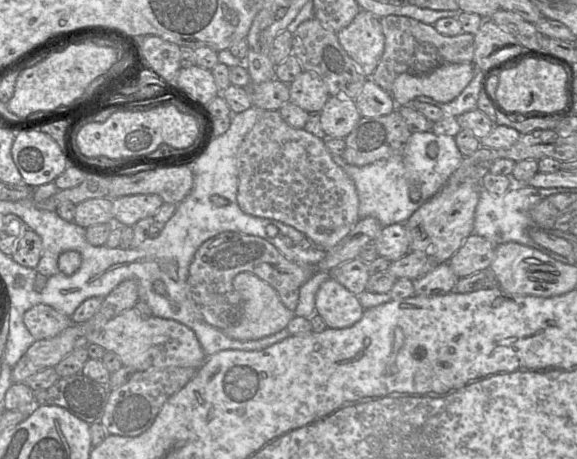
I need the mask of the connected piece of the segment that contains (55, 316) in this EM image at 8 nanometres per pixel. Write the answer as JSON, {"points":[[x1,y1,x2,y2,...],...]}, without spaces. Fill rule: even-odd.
{"points":[[45,304,27,310,23,323,36,341,52,338,72,325,71,318]]}

